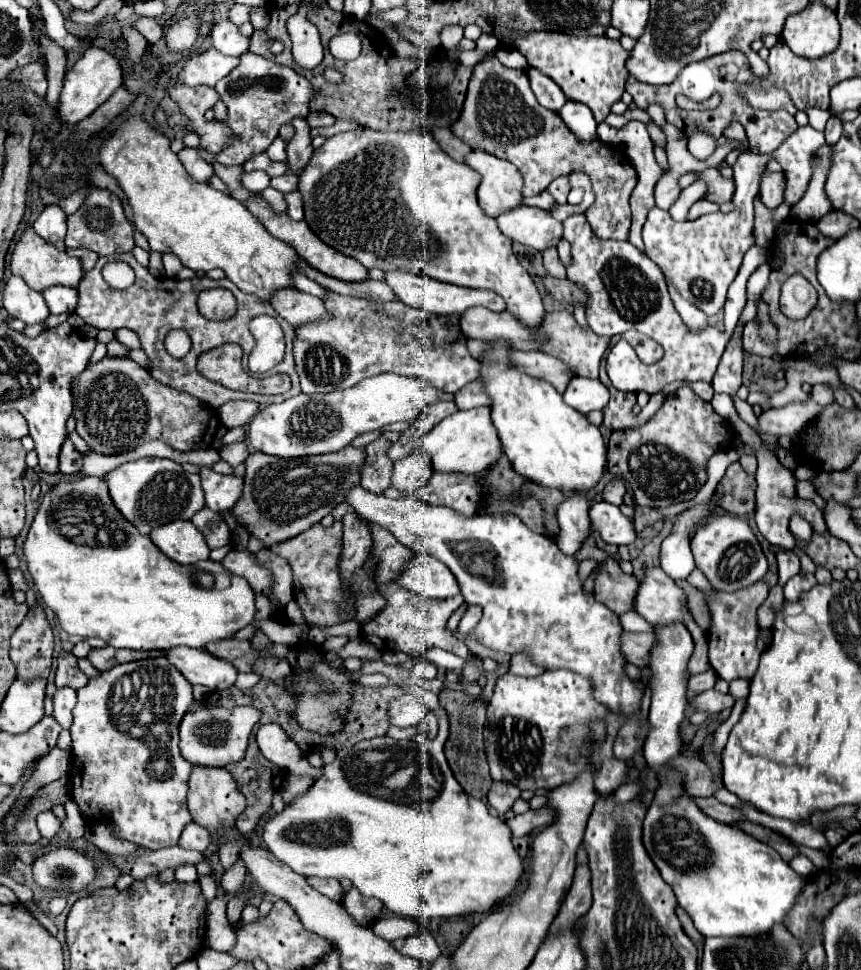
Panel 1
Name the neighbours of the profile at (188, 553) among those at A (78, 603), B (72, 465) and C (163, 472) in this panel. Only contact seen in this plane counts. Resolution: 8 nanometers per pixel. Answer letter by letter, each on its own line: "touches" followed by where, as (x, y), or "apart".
A: touches (169, 557)
B: apart
C: touches (167, 523)

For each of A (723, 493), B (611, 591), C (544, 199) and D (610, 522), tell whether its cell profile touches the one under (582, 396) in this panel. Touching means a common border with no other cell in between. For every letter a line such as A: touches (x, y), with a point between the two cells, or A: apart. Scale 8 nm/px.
A: apart
B: apart
C: apart
D: apart

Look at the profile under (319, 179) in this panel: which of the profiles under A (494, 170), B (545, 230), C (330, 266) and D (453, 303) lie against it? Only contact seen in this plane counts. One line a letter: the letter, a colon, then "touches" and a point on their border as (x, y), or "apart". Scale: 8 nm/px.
A: touches (476, 190)
B: touches (501, 231)
C: touches (331, 246)
D: touches (451, 283)

